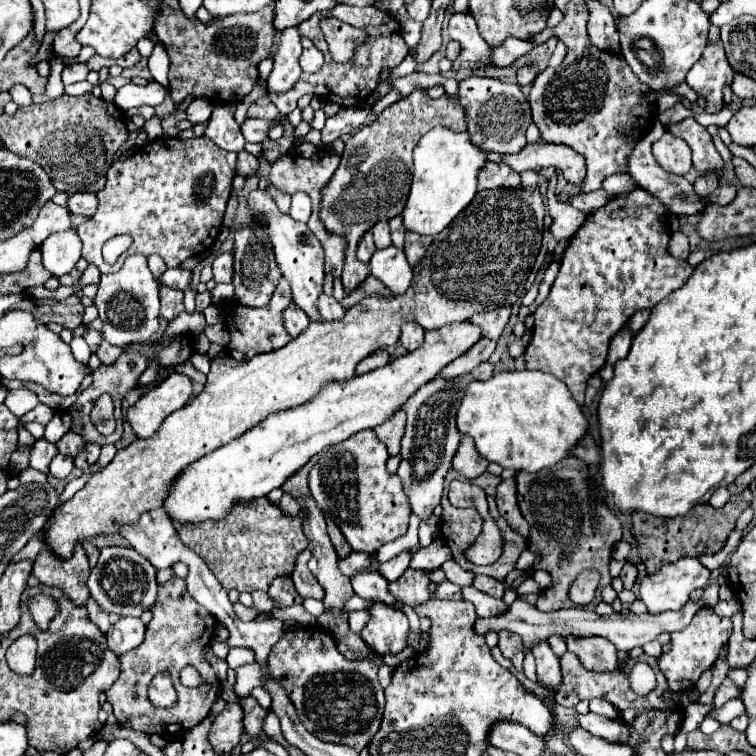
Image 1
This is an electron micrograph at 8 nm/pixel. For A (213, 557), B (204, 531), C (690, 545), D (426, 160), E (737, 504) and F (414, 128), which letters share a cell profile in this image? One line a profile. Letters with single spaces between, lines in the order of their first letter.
A B
C E
D
F

